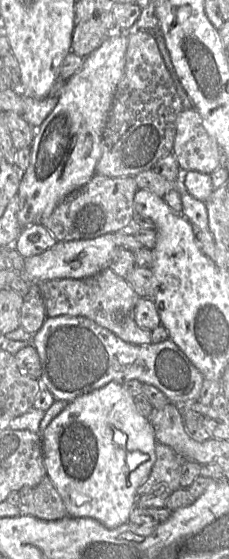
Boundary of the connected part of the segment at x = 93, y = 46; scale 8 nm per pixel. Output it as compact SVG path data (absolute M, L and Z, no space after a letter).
M97 17L75 25L71 52L85 58L96 50L111 34Z

